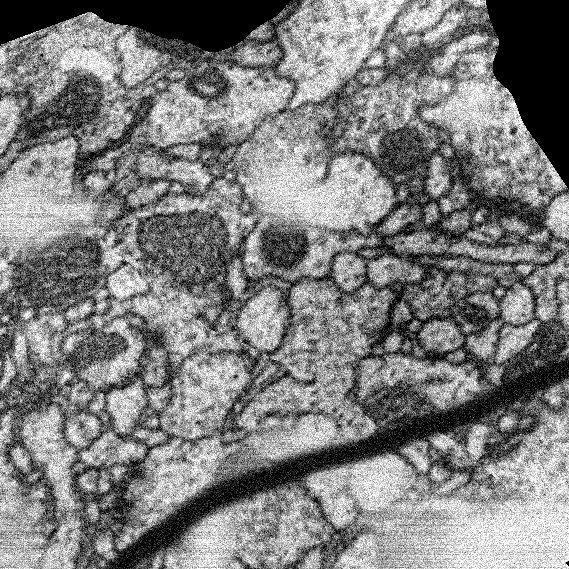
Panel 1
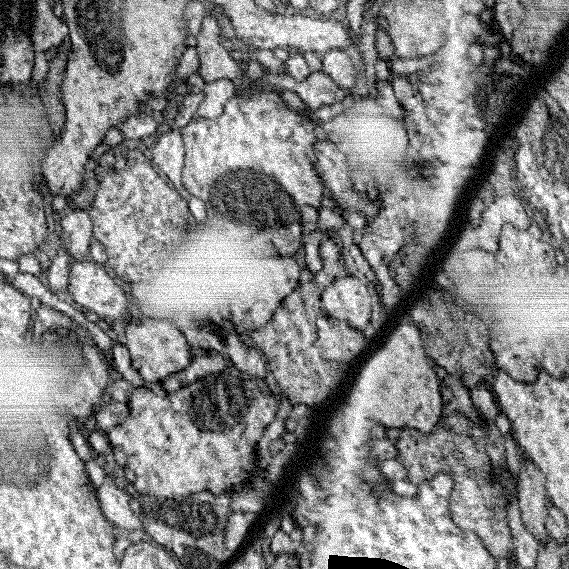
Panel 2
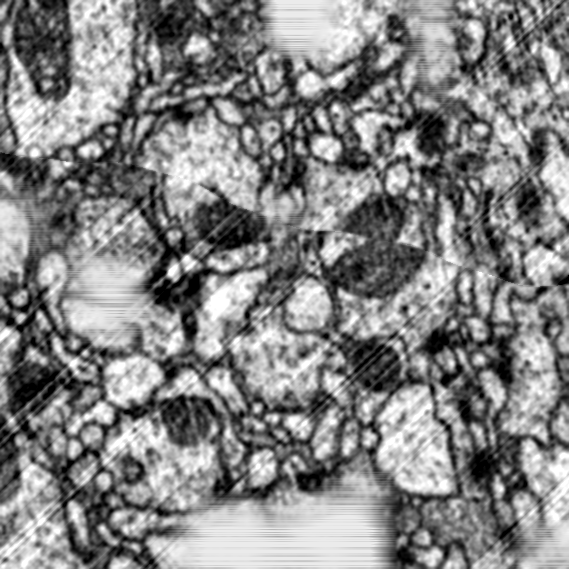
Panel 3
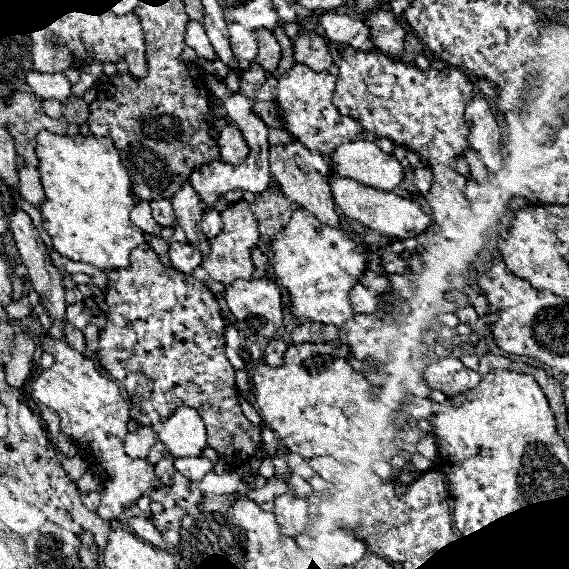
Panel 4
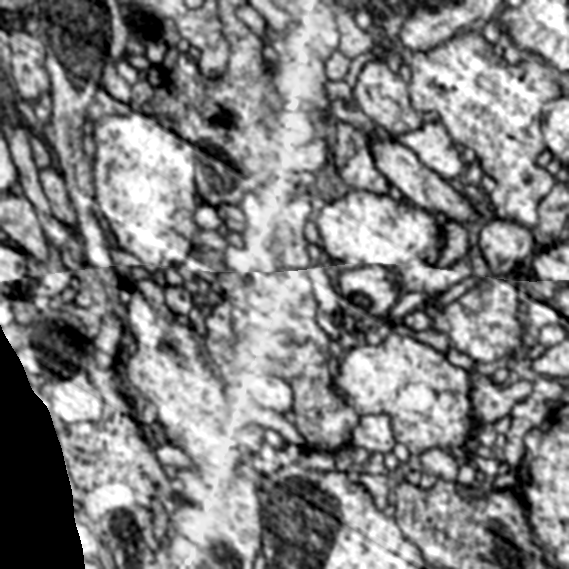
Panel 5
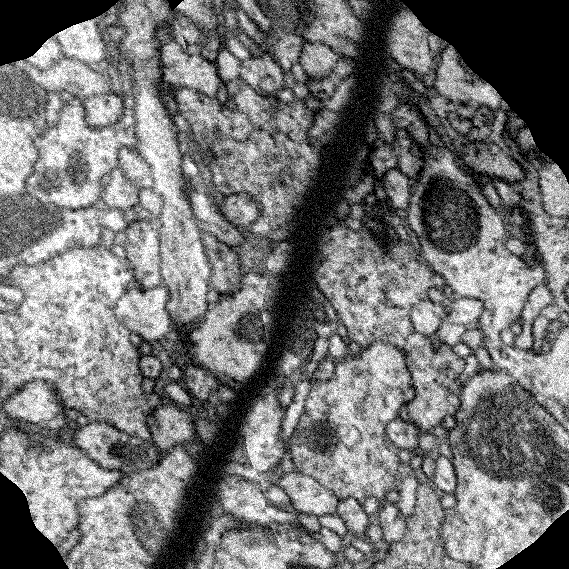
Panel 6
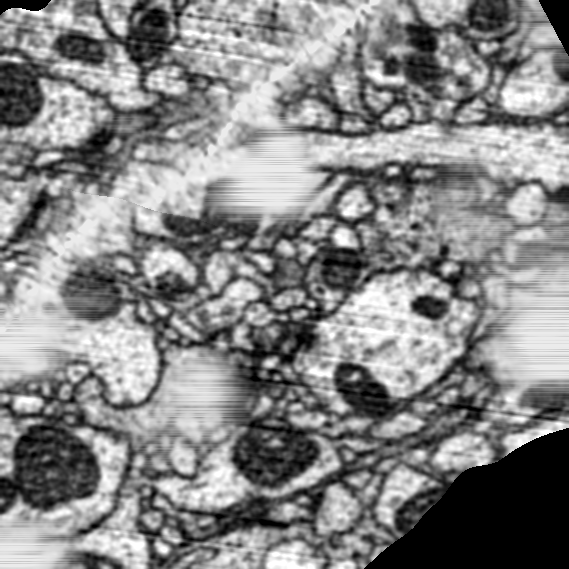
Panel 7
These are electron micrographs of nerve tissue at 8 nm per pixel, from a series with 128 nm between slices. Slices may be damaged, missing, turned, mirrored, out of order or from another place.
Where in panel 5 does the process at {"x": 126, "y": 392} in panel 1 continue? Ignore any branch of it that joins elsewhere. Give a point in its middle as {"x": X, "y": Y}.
{"x": 272, "y": 392}

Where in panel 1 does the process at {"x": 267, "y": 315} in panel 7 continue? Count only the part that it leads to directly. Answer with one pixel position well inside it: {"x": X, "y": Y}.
{"x": 347, "y": 272}

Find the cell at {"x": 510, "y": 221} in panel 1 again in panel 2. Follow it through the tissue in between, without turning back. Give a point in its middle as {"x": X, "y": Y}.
{"x": 280, "y": 543}

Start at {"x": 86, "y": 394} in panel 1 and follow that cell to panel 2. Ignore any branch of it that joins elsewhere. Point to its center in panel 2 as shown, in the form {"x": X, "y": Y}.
{"x": 390, "y": 106}

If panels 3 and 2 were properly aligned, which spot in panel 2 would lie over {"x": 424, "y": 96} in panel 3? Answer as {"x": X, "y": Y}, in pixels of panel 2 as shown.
{"x": 505, "y": 71}

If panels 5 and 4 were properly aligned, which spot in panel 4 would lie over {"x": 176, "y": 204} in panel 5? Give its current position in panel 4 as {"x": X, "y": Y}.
{"x": 115, "y": 216}

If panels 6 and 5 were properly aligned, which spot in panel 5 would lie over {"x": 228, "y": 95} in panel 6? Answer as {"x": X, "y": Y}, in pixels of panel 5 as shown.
{"x": 189, "y": 43}

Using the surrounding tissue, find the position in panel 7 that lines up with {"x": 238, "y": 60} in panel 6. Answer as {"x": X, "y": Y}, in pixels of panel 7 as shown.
{"x": 537, "y": 223}

